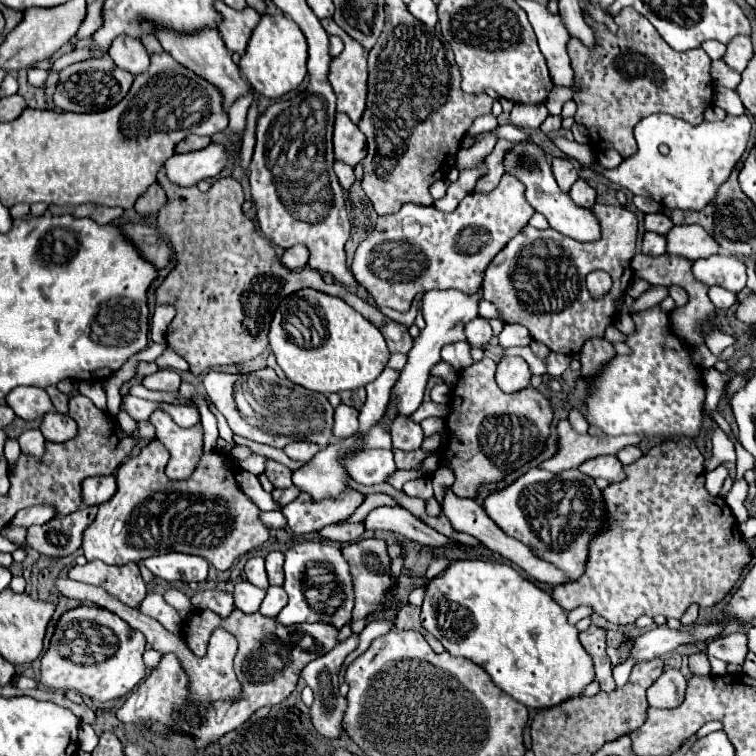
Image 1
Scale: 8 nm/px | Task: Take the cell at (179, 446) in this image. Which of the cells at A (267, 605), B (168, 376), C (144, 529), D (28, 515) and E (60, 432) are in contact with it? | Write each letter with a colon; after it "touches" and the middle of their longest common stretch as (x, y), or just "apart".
A: apart
B: apart
C: touches (169, 459)
D: apart
E: apart

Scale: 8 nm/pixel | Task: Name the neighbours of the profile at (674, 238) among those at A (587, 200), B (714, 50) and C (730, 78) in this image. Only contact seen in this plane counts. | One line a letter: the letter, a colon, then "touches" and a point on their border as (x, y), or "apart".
A: apart
B: apart
C: apart

